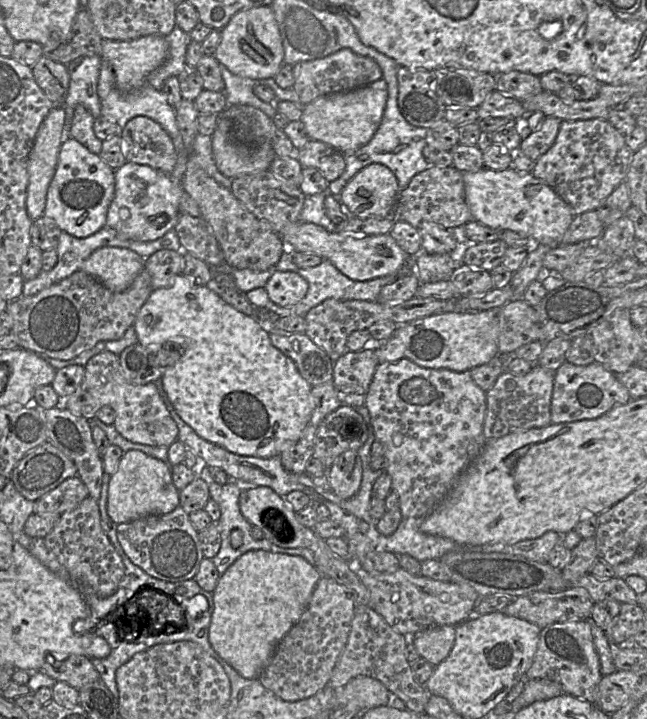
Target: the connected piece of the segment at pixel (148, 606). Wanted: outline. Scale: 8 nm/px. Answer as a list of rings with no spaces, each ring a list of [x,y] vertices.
[[[144,590],[137,595],[137,599],[139,607],[137,616],[143,616],[144,621],[144,616],[155,616],[155,635],[164,632],[159,628],[166,628],[174,619],[177,622],[180,621],[181,608],[165,594],[155,590]]]

